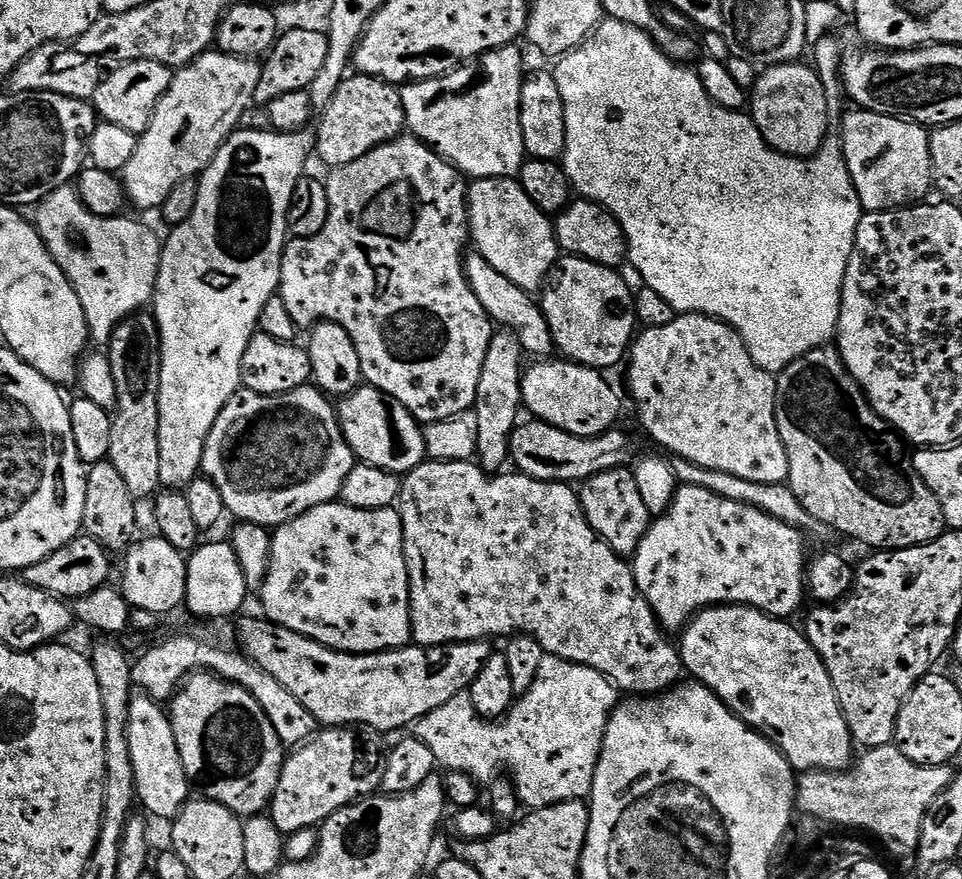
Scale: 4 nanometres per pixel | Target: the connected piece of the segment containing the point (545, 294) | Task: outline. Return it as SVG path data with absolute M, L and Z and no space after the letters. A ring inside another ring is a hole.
M561 255L555 268L548 274L542 291L538 296L538 303L544 312L546 322L550 326L552 343L560 348L571 363L585 364L588 368L609 370L620 359L625 359L630 345L634 340L634 333L638 328L636 310L634 307L633 289L628 289L626 281L620 277L621 273L615 268L607 268L598 262L590 262L581 256Z

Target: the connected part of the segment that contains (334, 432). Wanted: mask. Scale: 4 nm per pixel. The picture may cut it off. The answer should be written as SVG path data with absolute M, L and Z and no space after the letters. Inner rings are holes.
M241 386L218 414L207 439L206 476L216 485L225 509L231 515L233 512L237 521L260 524L269 530L314 506L333 503L357 463L340 429L333 401L315 386L295 388L277 396L263 396Z

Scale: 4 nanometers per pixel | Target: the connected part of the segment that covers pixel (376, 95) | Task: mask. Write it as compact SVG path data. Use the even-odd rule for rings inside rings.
M359 74L349 75L338 86L338 90L332 93L330 106L326 106L319 113L320 125L314 128L314 152L325 164L325 169L335 170L370 154L378 146L388 144L405 131L406 121L404 118L404 107L400 97L400 88L380 80L377 76L361 76Z

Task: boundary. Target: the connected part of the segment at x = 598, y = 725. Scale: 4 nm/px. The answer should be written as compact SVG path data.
M547 654L541 657L536 664L536 681L531 689L523 693L524 704L517 703L499 722L490 722L483 733L485 781L491 782L507 773L517 789L544 788L545 805L584 800L592 794L592 779L600 761L600 751L604 749L608 719L618 707L618 689L611 680L590 666Z

